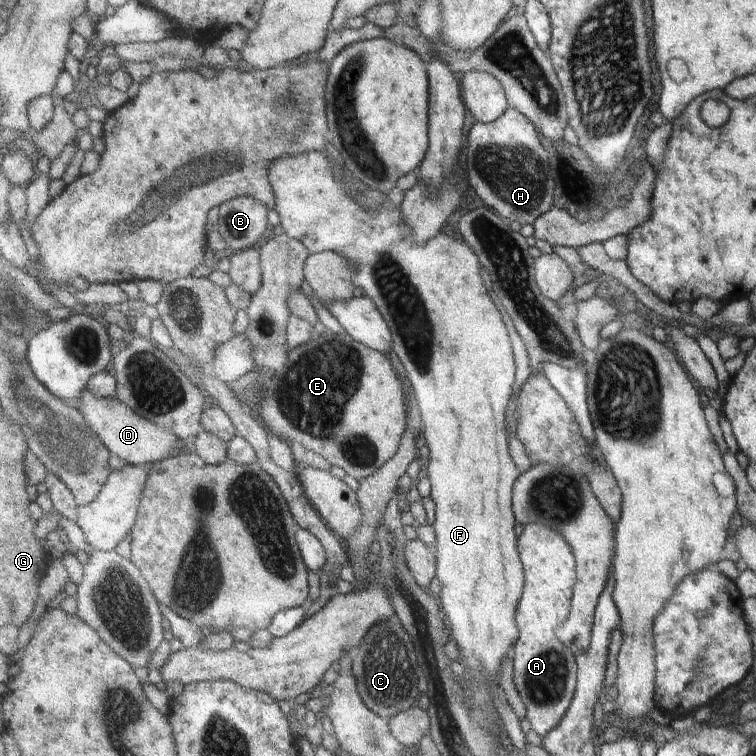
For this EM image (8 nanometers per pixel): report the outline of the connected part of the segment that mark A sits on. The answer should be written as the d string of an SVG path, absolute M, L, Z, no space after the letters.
M531 523L519 531L518 549L526 583L517 605L516 621L521 636L514 644L514 681L527 705L531 728L541 737L559 726L574 702L578 686L578 659L556 631L570 618L574 586L578 583L578 561L571 545L555 529Z

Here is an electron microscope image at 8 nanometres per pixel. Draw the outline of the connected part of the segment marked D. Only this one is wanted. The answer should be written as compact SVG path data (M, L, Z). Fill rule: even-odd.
M87 388L83 391L79 402L79 410L88 420L91 428L102 438L107 448L111 448L113 454L126 460L129 465L151 465L169 457L185 454L186 442L181 441L169 429L139 416L139 413L125 406L122 401L96 397Z

